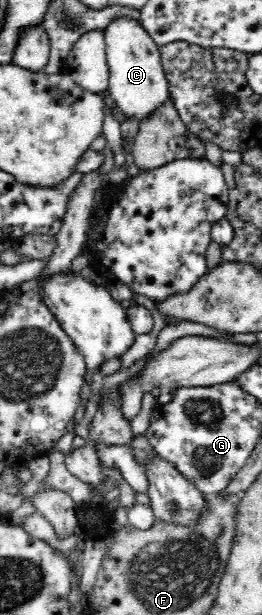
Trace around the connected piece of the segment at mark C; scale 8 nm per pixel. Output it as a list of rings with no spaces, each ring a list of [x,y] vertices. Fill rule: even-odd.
[[[120,17],[104,30],[107,63],[109,66],[109,88],[107,92],[114,105],[127,119],[136,119],[140,124],[168,99],[168,81],[160,63],[160,51],[154,39],[148,35],[140,21]]]

